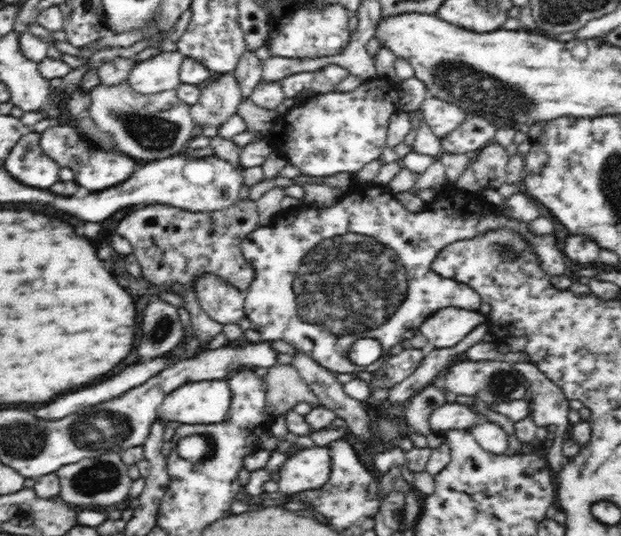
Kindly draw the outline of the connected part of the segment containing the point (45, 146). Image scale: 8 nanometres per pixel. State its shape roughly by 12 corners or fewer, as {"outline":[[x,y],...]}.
{"outline":[[69,122],[40,133],[39,145],[77,185],[103,191],[138,165],[101,151]]}

